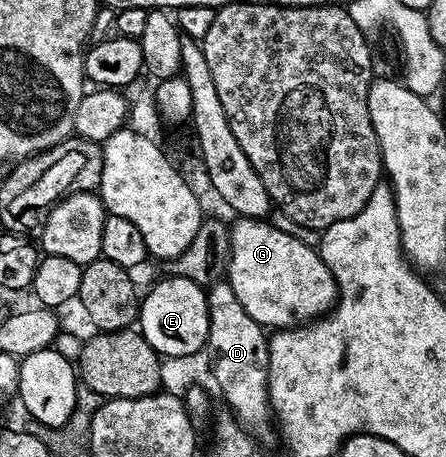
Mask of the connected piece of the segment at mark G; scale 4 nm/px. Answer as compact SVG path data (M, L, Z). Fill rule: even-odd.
M239 217L238 223L230 226L230 264L228 281L232 292L244 304L244 312L252 316L264 328L289 328L295 324L306 324L327 313L335 305L338 283L324 264L317 249L301 243L296 236L282 232L269 221Z

